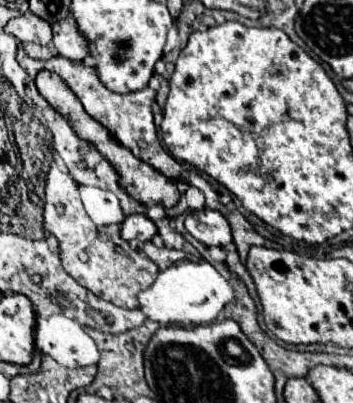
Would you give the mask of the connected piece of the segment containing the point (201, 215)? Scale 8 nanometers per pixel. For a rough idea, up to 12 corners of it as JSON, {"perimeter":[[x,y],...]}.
{"perimeter":[[197,210],[185,228],[205,246],[231,242],[219,210]]}

